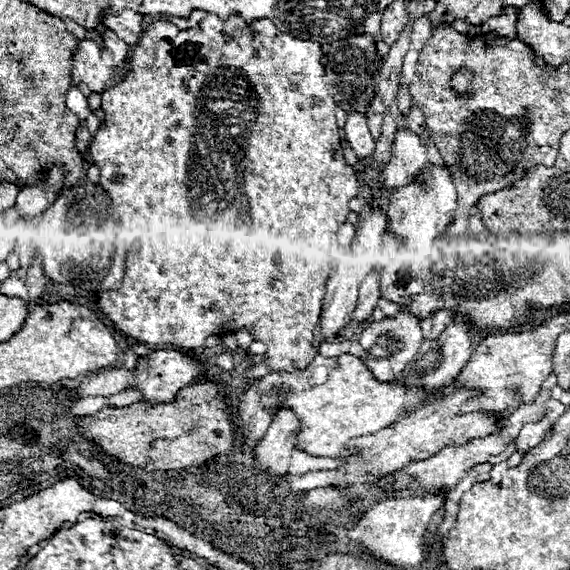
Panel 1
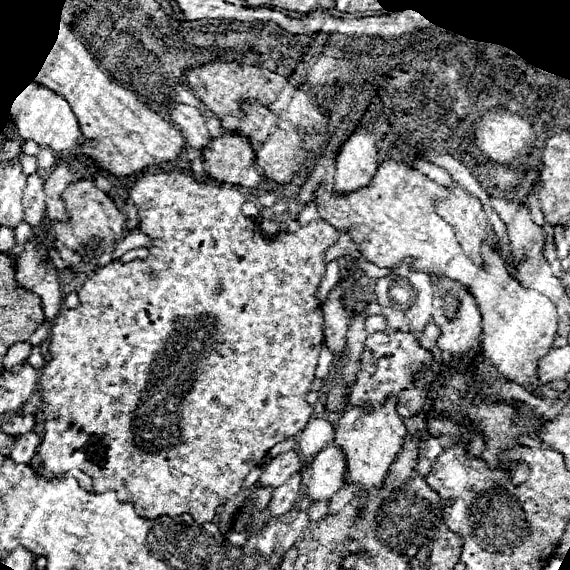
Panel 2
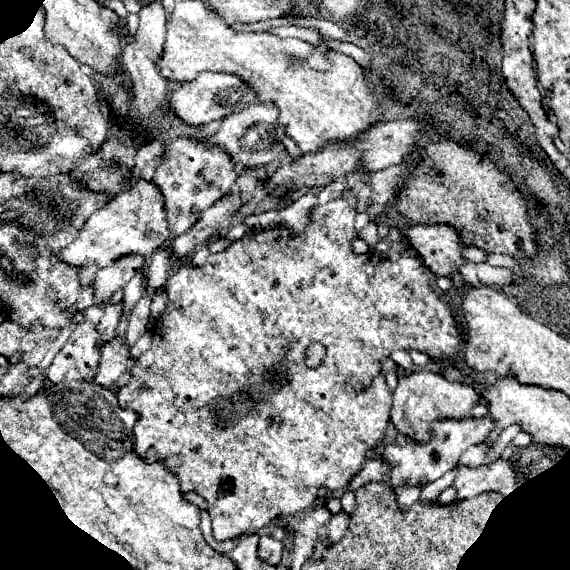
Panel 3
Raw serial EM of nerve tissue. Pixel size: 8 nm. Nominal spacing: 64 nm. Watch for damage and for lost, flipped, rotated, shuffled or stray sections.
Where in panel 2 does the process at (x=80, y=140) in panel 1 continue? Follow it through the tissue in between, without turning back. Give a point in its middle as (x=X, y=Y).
(x=39, y=336)

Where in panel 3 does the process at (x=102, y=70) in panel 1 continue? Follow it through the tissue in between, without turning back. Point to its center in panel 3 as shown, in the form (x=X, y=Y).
(x=303, y=538)

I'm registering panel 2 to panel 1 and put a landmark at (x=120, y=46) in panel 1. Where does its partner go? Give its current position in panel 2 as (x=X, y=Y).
(x=34, y=421)

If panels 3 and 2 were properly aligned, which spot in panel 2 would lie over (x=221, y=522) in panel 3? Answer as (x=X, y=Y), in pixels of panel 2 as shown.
(x=53, y=465)

